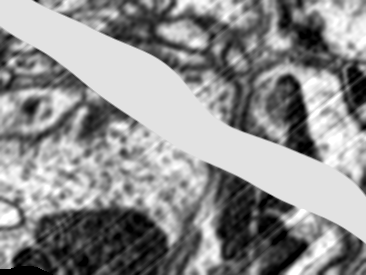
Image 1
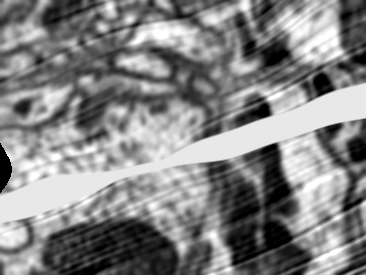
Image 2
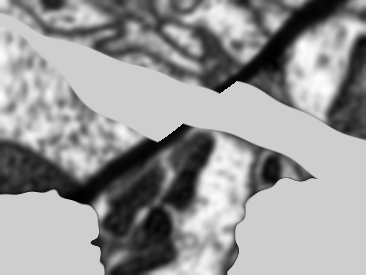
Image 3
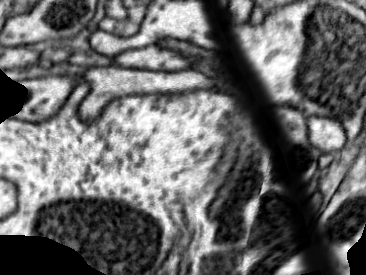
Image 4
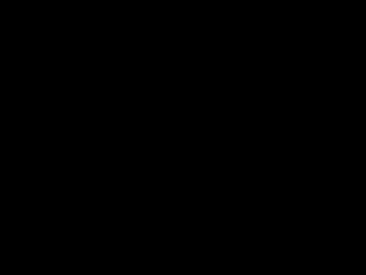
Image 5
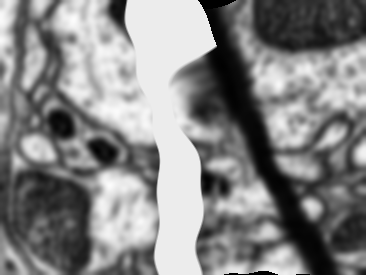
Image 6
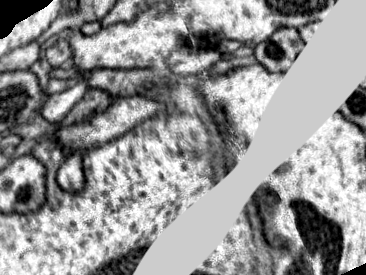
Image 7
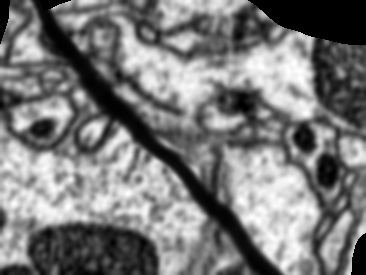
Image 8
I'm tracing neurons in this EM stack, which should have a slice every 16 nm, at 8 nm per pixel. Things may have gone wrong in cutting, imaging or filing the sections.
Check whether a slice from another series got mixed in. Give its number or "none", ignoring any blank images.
none

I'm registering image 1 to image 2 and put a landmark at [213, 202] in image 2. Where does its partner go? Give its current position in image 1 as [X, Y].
[210, 191]

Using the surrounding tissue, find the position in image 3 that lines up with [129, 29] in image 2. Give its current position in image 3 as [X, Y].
[191, 4]

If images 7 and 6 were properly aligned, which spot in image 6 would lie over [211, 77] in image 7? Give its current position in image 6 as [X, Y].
[208, 143]

